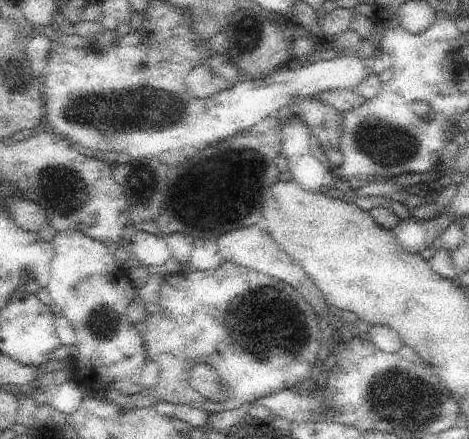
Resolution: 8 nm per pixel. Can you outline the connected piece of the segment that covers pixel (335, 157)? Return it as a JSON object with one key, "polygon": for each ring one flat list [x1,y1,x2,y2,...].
{"polygon":[[306,96,301,103,292,107,296,108,299,119,303,119,311,128,336,173,344,160,340,148,343,114,312,96]]}

